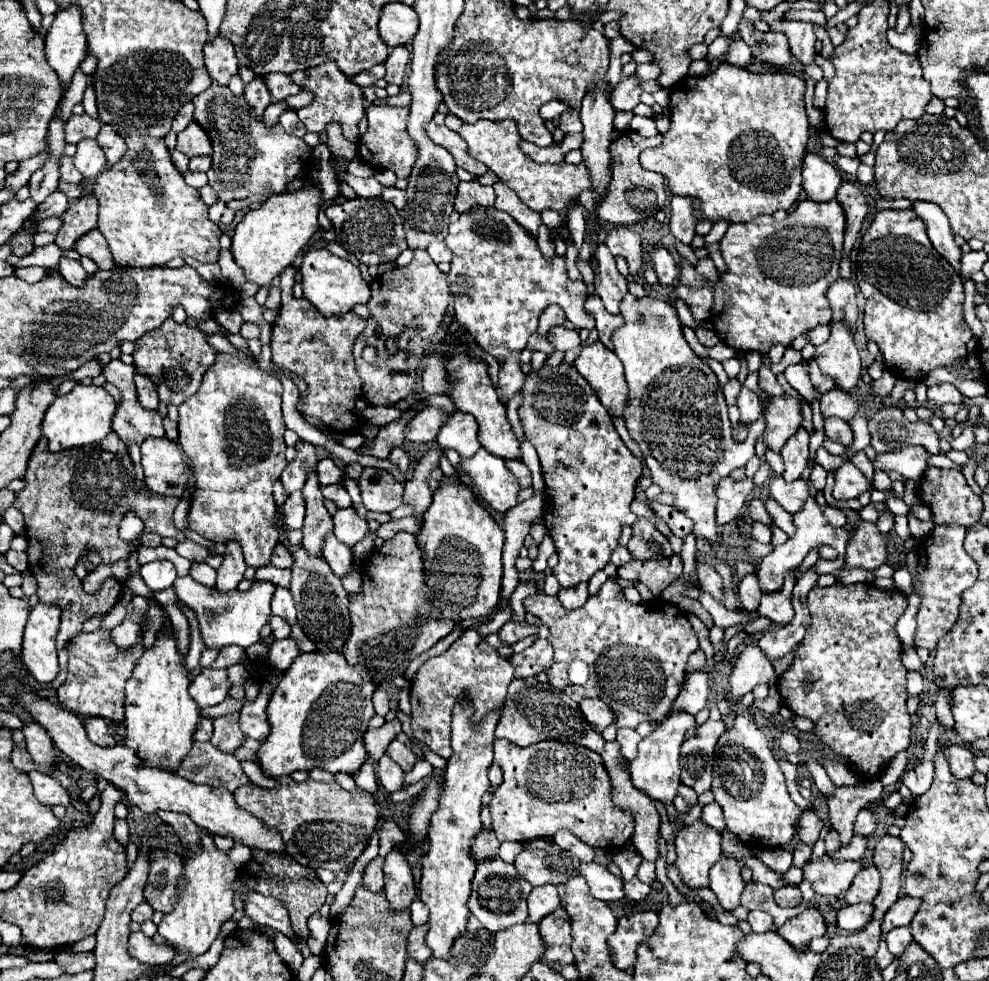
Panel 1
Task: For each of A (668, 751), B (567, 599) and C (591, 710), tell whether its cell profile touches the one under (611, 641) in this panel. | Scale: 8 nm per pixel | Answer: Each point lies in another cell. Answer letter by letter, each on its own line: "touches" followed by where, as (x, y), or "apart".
A: touches (663, 718)
B: touches (571, 609)
C: touches (604, 702)

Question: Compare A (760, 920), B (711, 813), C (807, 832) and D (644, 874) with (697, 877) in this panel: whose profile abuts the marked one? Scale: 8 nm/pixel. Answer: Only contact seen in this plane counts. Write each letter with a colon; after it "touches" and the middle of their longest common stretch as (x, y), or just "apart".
A: apart
B: touches (709, 825)
C: apart
D: apart

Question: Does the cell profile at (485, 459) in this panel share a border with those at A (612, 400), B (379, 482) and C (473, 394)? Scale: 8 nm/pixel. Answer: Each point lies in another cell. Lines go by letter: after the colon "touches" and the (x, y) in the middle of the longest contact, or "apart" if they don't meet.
A: apart
B: apart
C: touches (492, 453)

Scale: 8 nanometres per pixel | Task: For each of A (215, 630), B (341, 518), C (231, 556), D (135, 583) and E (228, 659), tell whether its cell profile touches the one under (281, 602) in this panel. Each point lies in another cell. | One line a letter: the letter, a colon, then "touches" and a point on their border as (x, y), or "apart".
A: touches (271, 600)
B: apart
C: apart
D: apart
E: apart

